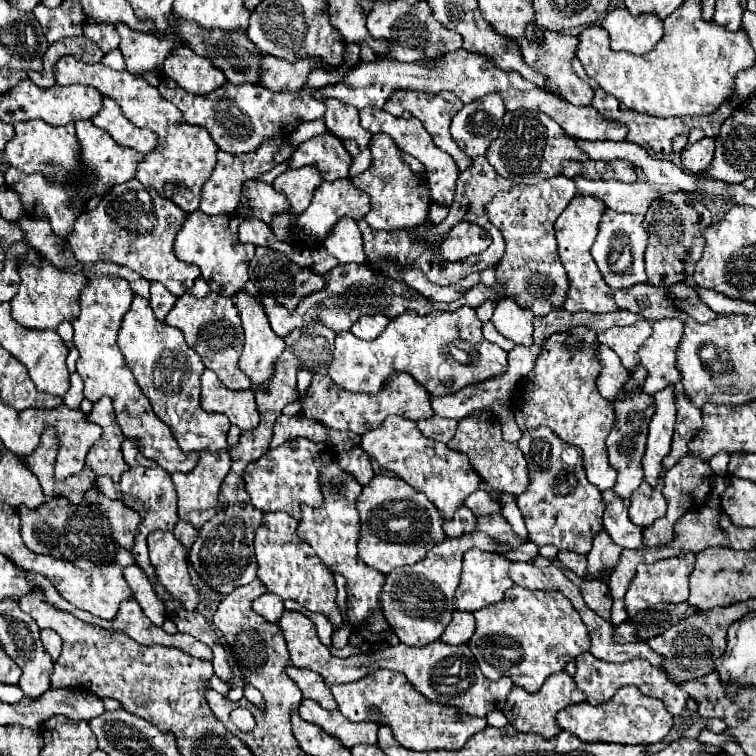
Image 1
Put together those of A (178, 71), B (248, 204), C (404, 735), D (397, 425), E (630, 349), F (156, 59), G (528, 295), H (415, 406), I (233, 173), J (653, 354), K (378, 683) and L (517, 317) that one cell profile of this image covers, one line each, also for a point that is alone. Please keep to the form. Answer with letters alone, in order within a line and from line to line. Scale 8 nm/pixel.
A
B
C K
D
E
F
G
H
I
J
L

